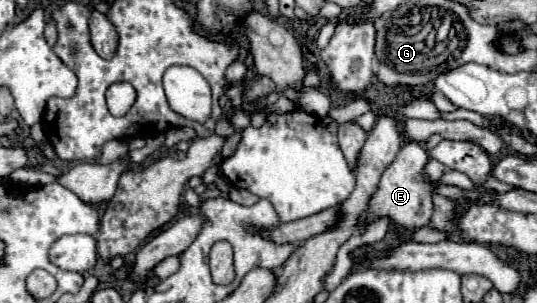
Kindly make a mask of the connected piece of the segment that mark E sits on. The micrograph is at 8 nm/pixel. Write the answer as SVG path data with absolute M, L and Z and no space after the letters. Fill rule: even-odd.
M410 141L400 149L400 153L392 161L392 165L384 171L384 175L382 175L382 179L378 183L378 189L372 195L372 199L368 203L368 209L364 211L366 225L374 223L380 217L388 217L398 231L402 231L402 233L410 231L412 233L412 231L416 231L416 229L420 229L420 227L430 223L432 211L434 211L434 205L432 205L432 183L424 181L422 175L420 175L424 165L426 165L426 161L428 161L428 153L416 141Z

